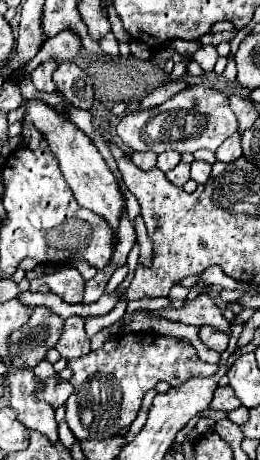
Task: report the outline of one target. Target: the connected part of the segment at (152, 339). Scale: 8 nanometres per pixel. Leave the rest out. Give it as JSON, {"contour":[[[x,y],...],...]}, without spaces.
{"contour":[[[151,333],[115,335],[105,341],[101,349],[91,351],[79,359],[69,359],[67,365],[73,371],[71,385],[75,391],[65,403],[65,419],[79,441],[107,439],[117,435],[123,427],[129,427],[137,417],[143,395],[159,381],[169,381],[173,387],[179,387],[179,383],[185,383],[191,377],[215,373],[215,365],[201,361],[193,345],[181,343],[169,335]]]}

